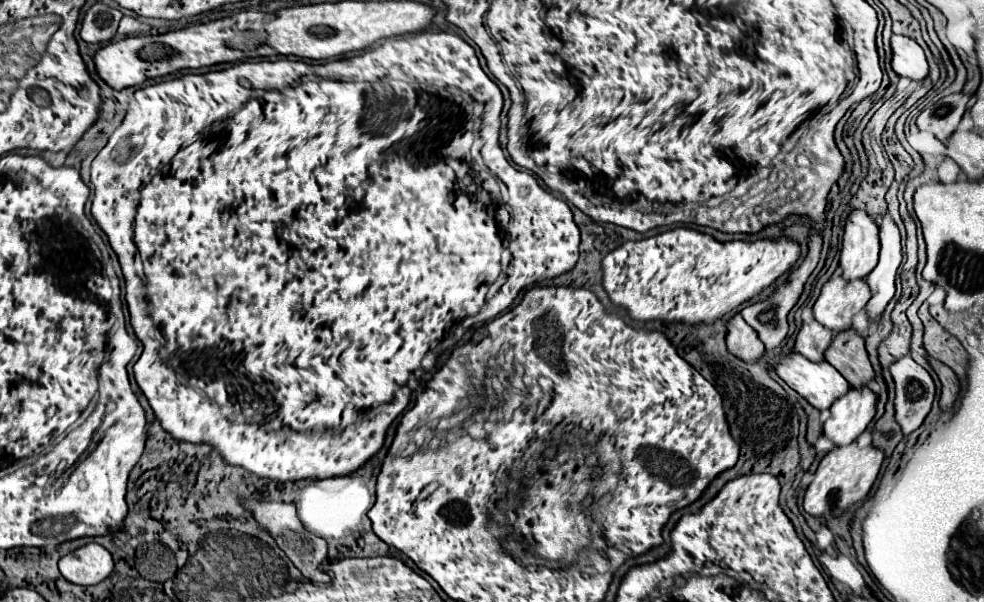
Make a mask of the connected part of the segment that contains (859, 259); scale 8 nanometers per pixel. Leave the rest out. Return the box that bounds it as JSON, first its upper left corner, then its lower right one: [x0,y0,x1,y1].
[840,210,878,280]

